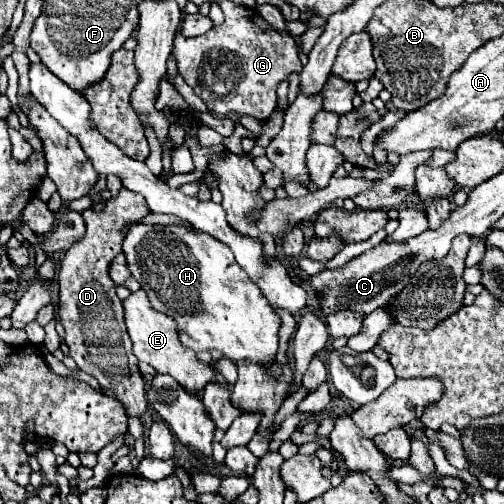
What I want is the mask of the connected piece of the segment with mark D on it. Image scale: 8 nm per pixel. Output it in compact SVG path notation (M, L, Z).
M122 189L118 197L110 199L102 213L94 213L92 209L82 211L86 235L66 251L58 271L60 295L56 317L64 327L64 341L70 347L70 357L82 371L92 375L104 391L114 393L128 417L142 417L148 409L146 383L132 353L132 343L124 325L124 307L116 295L116 283L110 279L110 263L122 251L124 227L146 217L148 211L144 197L128 189Z

